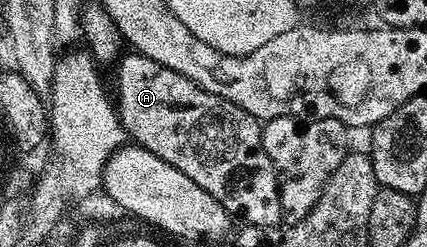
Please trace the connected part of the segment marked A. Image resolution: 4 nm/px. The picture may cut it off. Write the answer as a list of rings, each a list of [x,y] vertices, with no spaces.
[[[125,53],[116,60],[115,68],[116,67],[117,95],[115,91],[115,106],[117,108],[117,115],[121,119],[121,124],[123,125],[126,136],[128,136],[136,146],[155,153],[155,157],[167,161],[167,165],[175,165],[175,169],[179,169],[179,173],[187,173],[187,177],[191,177],[191,181],[195,181],[195,185],[199,185],[199,189],[211,193],[211,197],[215,197],[215,201],[219,201],[219,205],[223,205],[230,216],[237,218],[238,215],[239,218],[245,219],[241,221],[244,221],[246,224],[262,229],[270,229],[269,227],[275,226],[277,222],[282,222],[281,190],[279,188],[277,171],[273,168],[271,157],[267,157],[267,153],[261,147],[262,124],[254,115],[247,113],[239,105],[235,105],[215,93],[207,93],[207,89],[203,89],[199,85],[195,85],[195,81],[183,77],[183,73],[175,73],[175,69],[167,69],[167,65],[159,65],[159,61],[151,61],[151,57],[143,57],[136,53]]]

